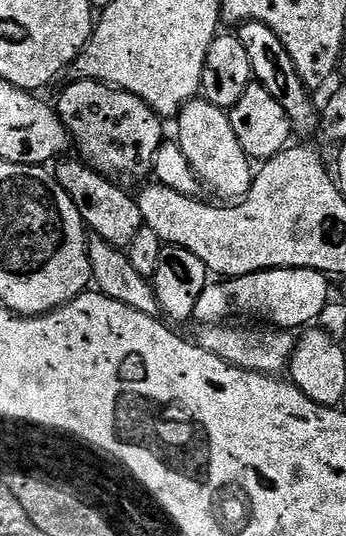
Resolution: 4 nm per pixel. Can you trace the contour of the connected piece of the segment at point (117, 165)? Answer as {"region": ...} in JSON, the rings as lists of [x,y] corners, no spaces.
{"region":[[[74,80],[74,85],[69,85],[61,93],[61,98],[55,101],[57,114],[69,132],[72,144],[78,149],[80,156],[92,165],[98,173],[121,177],[145,177],[153,172],[153,160],[161,142],[166,140],[167,133],[163,126],[162,118],[143,99],[131,95],[125,89],[114,89],[111,85],[104,85],[102,81]]]}

